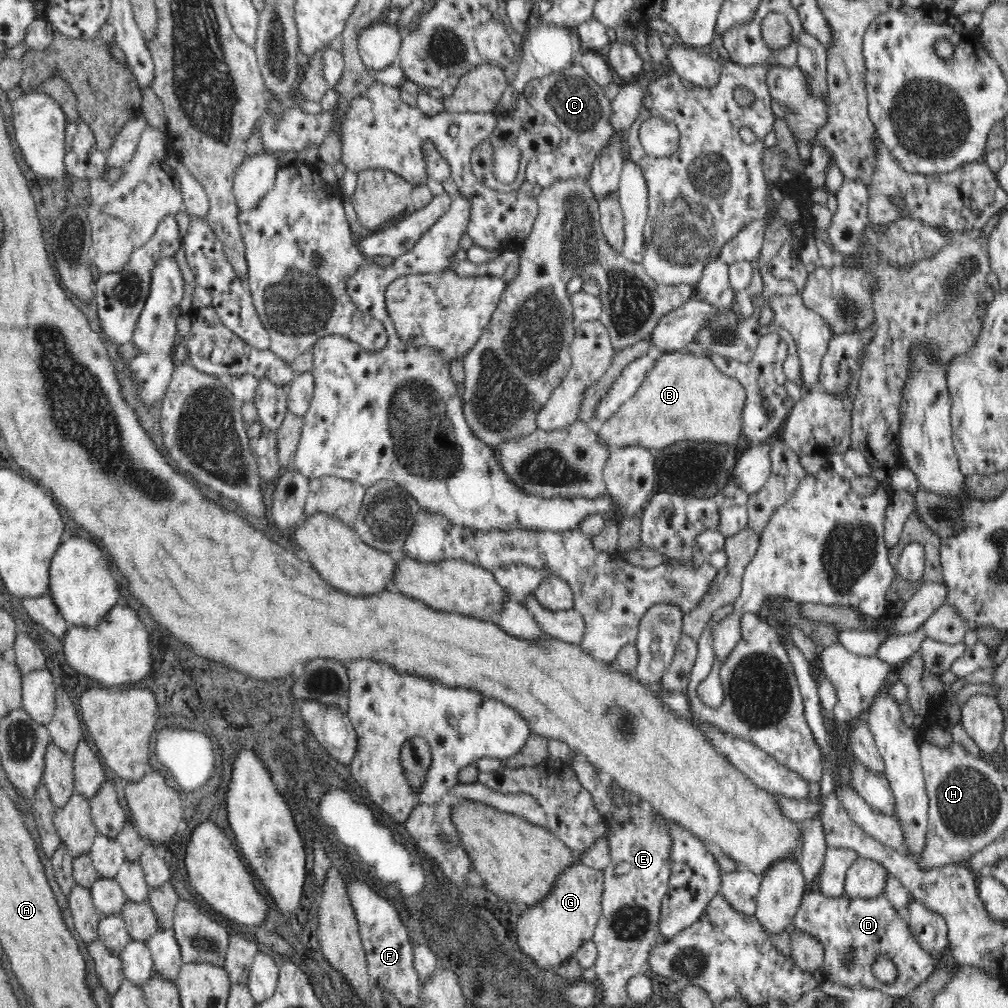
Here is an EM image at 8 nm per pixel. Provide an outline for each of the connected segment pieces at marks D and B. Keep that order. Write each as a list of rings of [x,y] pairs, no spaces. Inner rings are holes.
[[[818,890],[804,892],[799,909],[791,922],[790,931],[793,930],[813,936],[823,946],[823,963],[820,971],[824,980],[842,986],[861,985],[872,990],[882,990],[882,992],[886,990],[886,992],[892,992],[888,996],[892,996],[895,1000],[910,994],[934,972],[937,965],[936,957],[920,946],[920,943],[914,938],[912,931],[909,929],[906,917],[894,909],[894,906],[884,894],[872,898],[850,898],[844,894],[840,897],[828,897]],[[852,948],[851,958],[853,958],[853,963],[848,966],[844,963],[844,960],[846,960],[846,956],[850,954]],[[876,956],[886,956],[896,966],[897,976],[893,984],[882,983],[872,972],[872,964],[874,964]]]
[[[679,351],[655,355],[653,365],[636,394],[622,404],[596,433],[604,445],[608,445],[610,449],[638,445],[659,452],[666,446],[680,446],[688,444],[690,440],[716,444],[734,444],[736,440],[742,440],[741,414],[747,394],[737,379],[725,376],[715,366],[713,359],[698,358]]]

